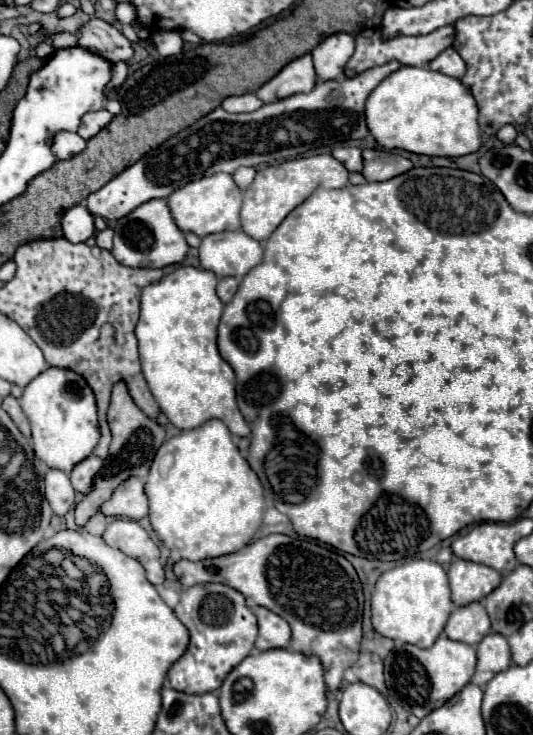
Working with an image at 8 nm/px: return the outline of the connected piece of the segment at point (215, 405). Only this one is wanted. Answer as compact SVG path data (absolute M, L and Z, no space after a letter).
M178 266L174 272L166 274L164 278L160 278L158 282L142 290L140 318L134 330L138 338L138 348L140 348L142 372L150 386L150 392L160 404L160 410L180 430L192 430L208 422L208 418L220 418L232 434L250 436L250 428L236 404L234 370L230 368L226 360L222 360L216 346L216 328L224 310L224 304L216 296L216 284L218 284L218 278L210 270L194 268L194 266Z

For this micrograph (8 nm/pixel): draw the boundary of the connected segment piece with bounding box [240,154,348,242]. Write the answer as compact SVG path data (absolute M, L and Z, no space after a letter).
M318 154L318 156L310 156L310 158L288 160L284 164L258 170L254 182L244 192L244 204L242 204L242 212L240 212L242 230L262 242L318 186L344 188L346 184L348 184L348 170L332 154Z

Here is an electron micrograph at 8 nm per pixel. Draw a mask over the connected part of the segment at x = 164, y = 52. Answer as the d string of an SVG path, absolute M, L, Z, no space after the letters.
M172 30L172 32L156 32L156 34L152 34L152 40L156 42L158 54L164 56L164 58L176 56L184 48L184 40L182 40L180 32L176 32L176 30Z

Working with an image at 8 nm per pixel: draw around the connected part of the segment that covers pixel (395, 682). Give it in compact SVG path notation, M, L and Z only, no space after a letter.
M442 634L426 650L414 644L394 648L384 660L384 678L394 702L398 702L406 712L424 718L434 708L440 708L448 698L452 698L470 682L474 666L476 666L476 650L464 642L454 642Z

